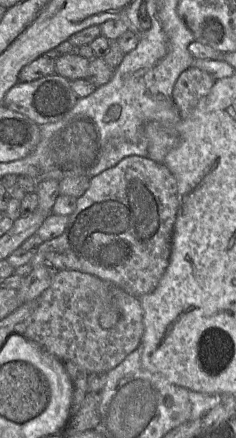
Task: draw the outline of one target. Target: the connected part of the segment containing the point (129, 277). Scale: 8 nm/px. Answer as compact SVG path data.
M136 155L125 157L114 167L107 169L90 179L89 188L81 197L77 198L75 211L69 216L68 224L63 234L43 242L35 252L30 264L32 268L35 266L45 265L47 267L54 268L56 271L76 270L92 274L102 280L118 286L130 295L139 298L142 295L150 293L156 288L169 264L178 206L179 200L177 182L164 163L157 163L148 157Z

